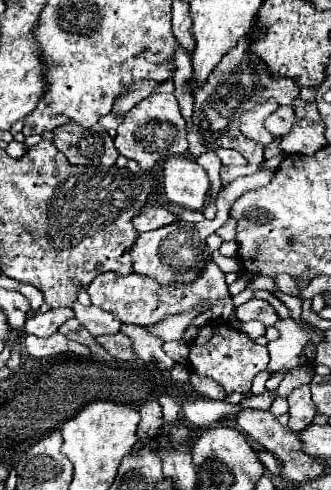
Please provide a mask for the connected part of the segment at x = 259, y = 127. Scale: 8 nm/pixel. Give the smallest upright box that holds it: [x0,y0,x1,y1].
[239,101,279,146]

